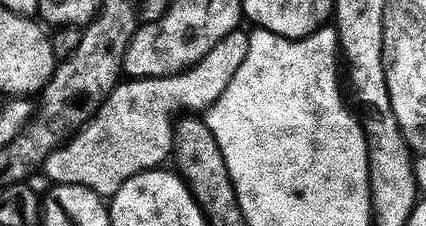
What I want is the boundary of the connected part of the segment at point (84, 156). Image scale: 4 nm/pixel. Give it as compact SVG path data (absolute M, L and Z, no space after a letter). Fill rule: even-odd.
M238 29L227 33L215 49L189 68L193 72L189 79L179 79L176 75L166 75L163 79L129 79L133 87L127 81L118 82L93 118L45 159L43 172L50 179L48 182L83 185L99 196L112 197L132 175L160 168L161 158L173 150L173 128L165 131L165 127L149 127L149 123L133 127L133 115L137 115L137 111L165 111L165 87L177 91L177 99L185 99L185 87L189 87L189 103L197 103L197 95L205 95L205 87L197 91L197 79L201 79L201 83L205 83L205 79L223 79L228 83L243 57L247 57L248 48L248 34ZM141 87L145 87L145 95L157 95L157 103L141 103Z

